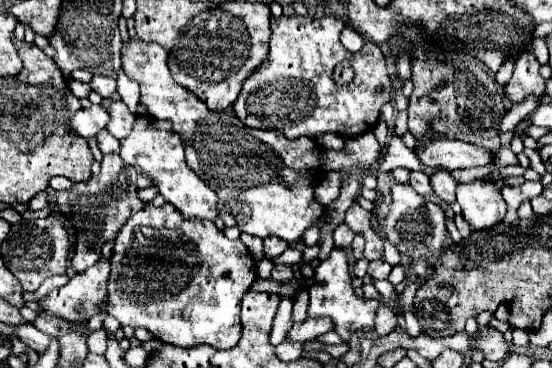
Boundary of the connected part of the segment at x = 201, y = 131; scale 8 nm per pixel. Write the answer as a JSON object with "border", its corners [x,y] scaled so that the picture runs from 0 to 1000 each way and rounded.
{"border":[[[237,103],[223,114],[219,130],[219,185],[223,196],[245,217],[255,239],[255,283],[263,283],[266,304],[281,321],[306,326],[313,353],[328,370],[335,397],[335,429],[342,457],[393,527],[393,571],[404,592],[408,614],[429,614],[444,636],[458,636],[469,647],[505,641],[524,663],[545,652],[549,630],[582,592],[585,560],[578,560],[567,538],[567,495],[578,473],[578,413],[582,402],[567,375],[545,370],[534,380],[516,375],[502,353],[462,353],[437,337],[437,326],[422,304],[386,304],[364,272],[353,266],[342,245],[324,234],[310,209],[303,179],[303,141],[284,114],[263,114],[252,103]]]}

